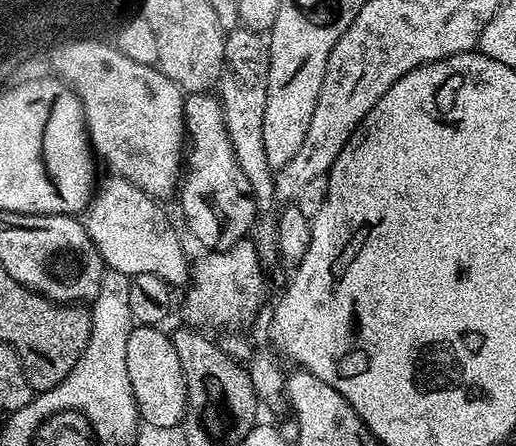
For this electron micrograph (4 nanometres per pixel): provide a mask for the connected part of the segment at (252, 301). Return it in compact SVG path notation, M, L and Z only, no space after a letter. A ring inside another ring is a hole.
M243 239L237 242L231 249L222 249L219 251L208 251L203 254L205 257L195 258L194 264L190 269L190 284L187 286L188 298L184 301L184 313L188 316L187 324L192 327L208 327L204 325L232 325L235 321L248 321L260 309L260 304L264 301L264 269L260 250L251 240Z

